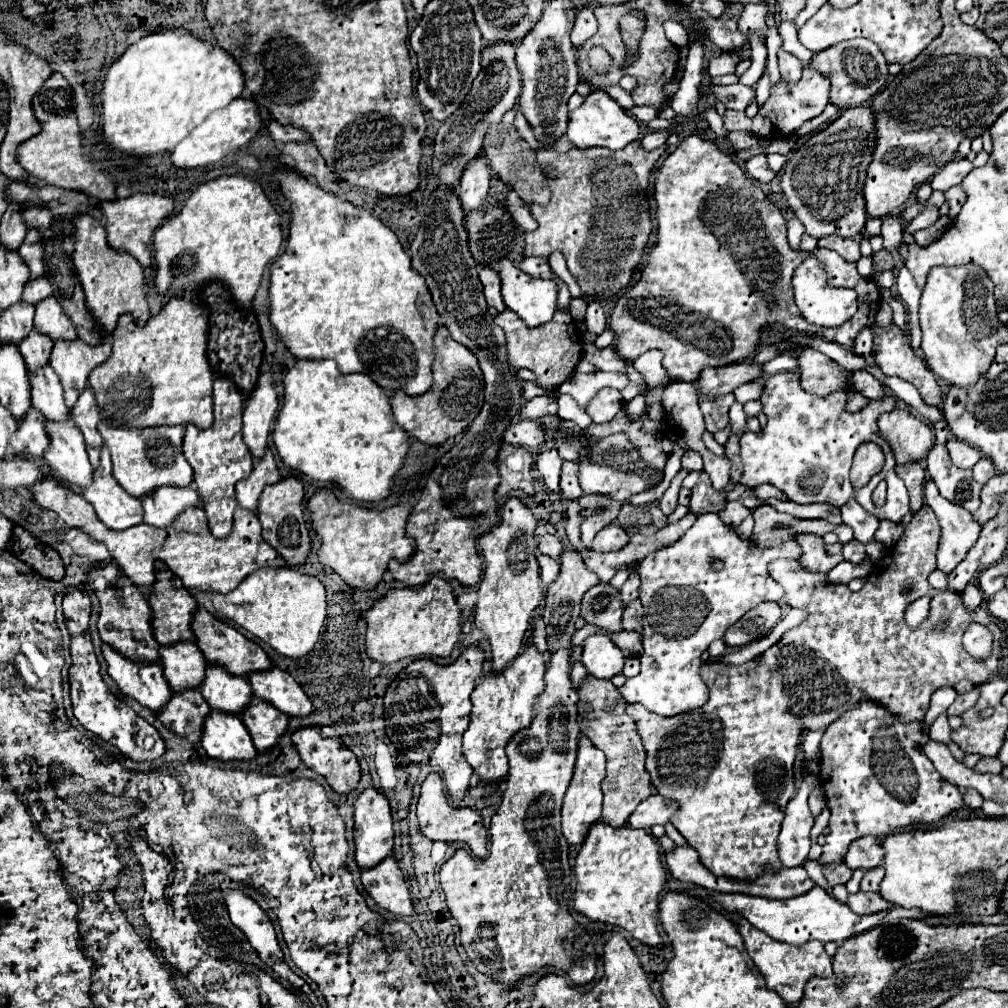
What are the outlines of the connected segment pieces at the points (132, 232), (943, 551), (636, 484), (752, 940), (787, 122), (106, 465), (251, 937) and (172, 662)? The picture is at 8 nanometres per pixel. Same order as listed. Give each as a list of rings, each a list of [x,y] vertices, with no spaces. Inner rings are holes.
[[[132,194],[124,200],[114,200],[114,202],[102,202],[98,204],[102,214],[106,216],[106,234],[108,234],[108,244],[118,250],[134,256],[144,268],[152,264],[152,236],[154,230],[172,214],[174,204],[166,196],[158,194]]]
[[[926,480],[924,484],[924,502],[934,510],[942,526],[938,570],[950,574],[966,558],[968,550],[976,544],[982,526],[972,518],[968,510],[942,498],[932,480]]]
[[[580,454],[580,484],[586,494],[608,494],[616,500],[624,500],[632,494],[638,494],[650,486],[648,478],[620,474],[606,464],[592,464],[588,454]]]
[[[740,918],[740,922],[738,922],[738,930],[744,938],[748,956],[752,958],[752,962],[758,966],[758,970],[766,978],[768,988],[776,990],[778,996],[786,1004],[796,1004],[802,998],[802,990],[804,990],[804,984],[808,982],[808,978],[832,974],[832,958],[826,954],[824,944],[820,944],[820,942],[808,942],[804,946],[776,942],[770,936],[764,936],[764,932],[760,932],[758,928],[752,928],[748,924],[748,920],[744,920],[744,918]]]
[[[804,68],[802,80],[796,84],[786,84],[786,82],[778,82],[776,88],[772,88],[772,94],[768,98],[768,102],[764,102],[764,106],[758,110],[756,118],[750,120],[746,118],[746,114],[742,112],[724,112],[722,120],[724,120],[724,128],[726,130],[750,130],[760,138],[780,138],[780,136],[788,136],[790,132],[794,132],[796,128],[800,128],[806,120],[818,116],[826,104],[828,104],[828,78],[820,76],[820,72]]]
[[[104,446],[100,466],[94,470],[94,484],[82,494],[96,510],[98,518],[112,530],[126,530],[142,522],[142,502],[130,496],[112,476],[110,452]]]
[[[230,892],[226,896],[226,906],[230,912],[230,920],[234,926],[238,926],[252,948],[258,952],[260,960],[266,962],[280,978],[294,984],[294,972],[284,962],[284,954],[280,950],[280,944],[276,940],[276,932],[266,916],[266,912],[246,894],[242,892]]]
[[[174,644],[172,648],[160,648],[162,670],[174,692],[186,692],[200,688],[208,662],[196,644]]]

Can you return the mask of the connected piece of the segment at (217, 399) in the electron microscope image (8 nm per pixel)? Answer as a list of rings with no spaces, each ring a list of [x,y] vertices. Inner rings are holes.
[[[218,378],[214,382],[214,424],[206,430],[186,426],[184,434],[184,456],[188,464],[194,468],[194,482],[196,492],[202,498],[202,508],[208,516],[210,532],[214,538],[226,538],[232,530],[232,518],[234,510],[238,506],[234,496],[234,486],[238,480],[246,478],[252,470],[252,456],[242,444],[242,406],[244,398],[240,396],[240,390],[224,378]]]

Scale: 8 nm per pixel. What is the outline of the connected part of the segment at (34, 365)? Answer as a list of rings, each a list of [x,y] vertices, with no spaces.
[[[32,330],[24,344],[20,344],[20,354],[28,366],[28,372],[36,372],[44,366],[48,366],[50,360],[50,350],[52,350],[52,340],[48,336],[40,336],[40,332]]]

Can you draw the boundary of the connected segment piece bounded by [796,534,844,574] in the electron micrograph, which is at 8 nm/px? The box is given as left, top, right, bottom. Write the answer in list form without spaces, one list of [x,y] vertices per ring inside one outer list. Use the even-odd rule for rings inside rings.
[[[800,534],[796,536],[796,542],[800,544],[802,548],[802,556],[800,556],[800,566],[806,570],[806,572],[828,572],[832,570],[838,562],[842,562],[842,554],[826,554],[824,552],[824,540],[820,536],[814,536],[814,534]]]

